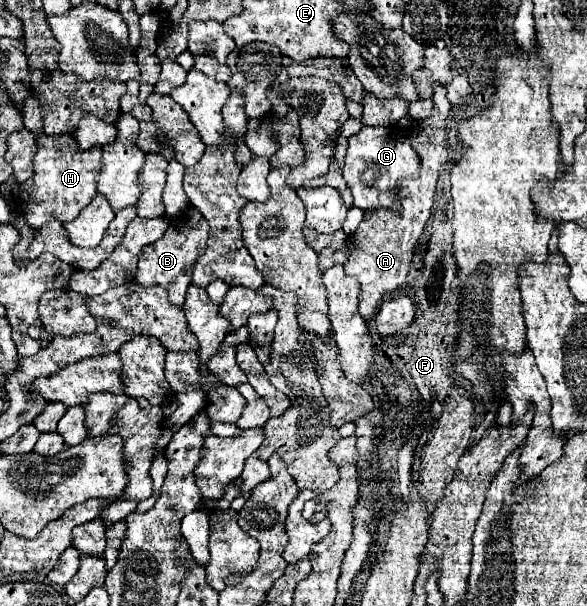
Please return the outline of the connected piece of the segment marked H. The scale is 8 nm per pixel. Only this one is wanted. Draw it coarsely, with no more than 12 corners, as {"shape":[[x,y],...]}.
{"shape":[[38,138],[26,222],[72,222],[96,196],[102,148]]}

